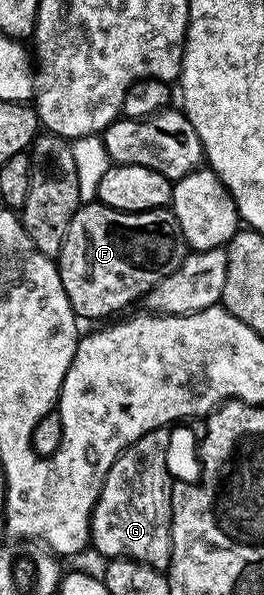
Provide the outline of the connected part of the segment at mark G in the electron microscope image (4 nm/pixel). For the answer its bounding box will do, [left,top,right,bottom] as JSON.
[90,426,172,572]

